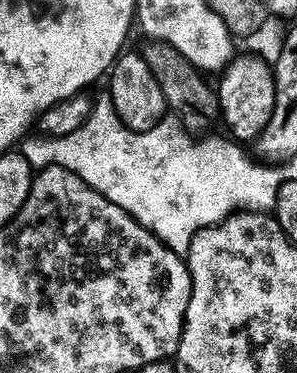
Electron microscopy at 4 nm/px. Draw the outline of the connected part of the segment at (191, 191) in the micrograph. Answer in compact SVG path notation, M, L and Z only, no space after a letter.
M110 98L96 99L92 103L87 121L72 133L28 135L22 141L21 151L32 169L48 168L54 164L65 166L65 170L80 176L93 190L109 198L109 202L121 206L121 210L130 214L138 224L144 224L149 229L154 229L155 224L163 218L163 198L171 198L177 206L186 203L193 209L192 229L198 230L206 228L208 224L218 224L223 217L230 215L231 209L238 205L235 203L253 201L255 191L259 188L258 170L239 160L233 149L223 148L221 141L199 140L194 144L190 134L170 118L160 120L147 132L134 132L123 125Z

